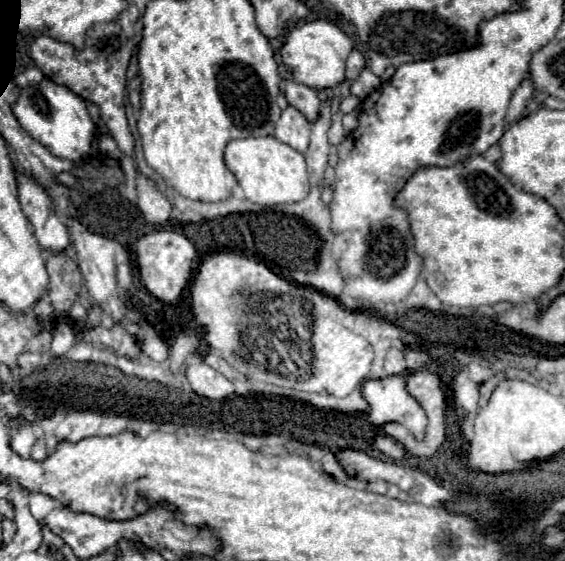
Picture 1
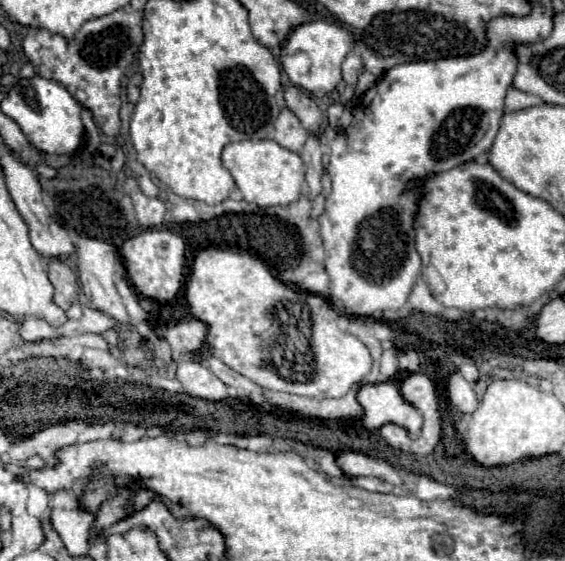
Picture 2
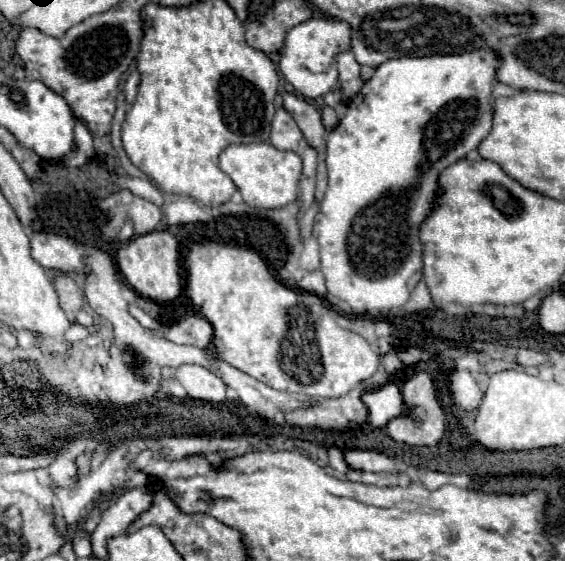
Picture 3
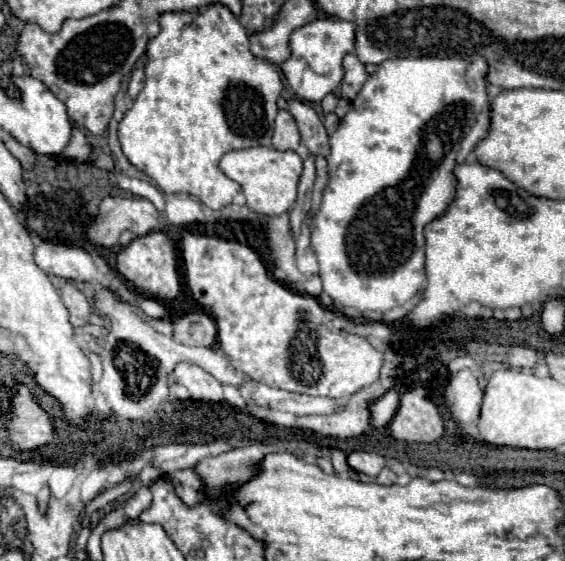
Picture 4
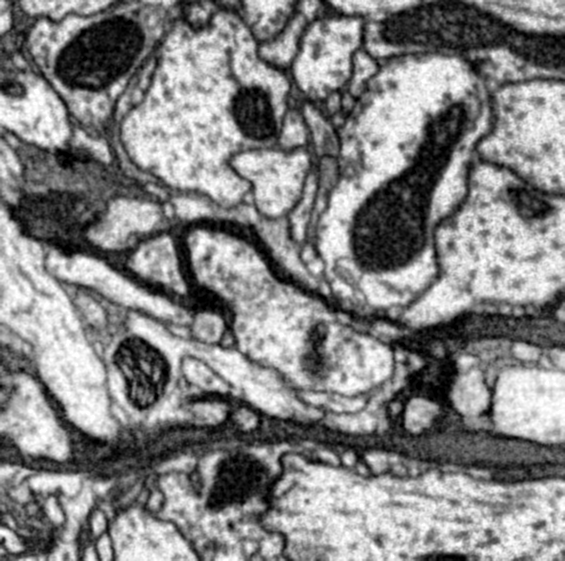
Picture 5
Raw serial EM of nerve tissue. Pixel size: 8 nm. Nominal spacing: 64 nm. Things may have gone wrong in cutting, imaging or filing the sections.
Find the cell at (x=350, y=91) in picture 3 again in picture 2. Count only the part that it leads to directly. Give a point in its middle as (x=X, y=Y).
(x=352, y=65)

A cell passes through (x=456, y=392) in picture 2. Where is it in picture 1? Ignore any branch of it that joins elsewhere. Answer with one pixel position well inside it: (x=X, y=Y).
(x=466, y=392)

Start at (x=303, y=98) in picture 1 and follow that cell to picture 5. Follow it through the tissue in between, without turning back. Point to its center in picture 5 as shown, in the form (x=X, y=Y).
(x=324, y=141)

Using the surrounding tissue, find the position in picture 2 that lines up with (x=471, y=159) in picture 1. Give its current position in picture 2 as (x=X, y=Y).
(x=465, y=159)

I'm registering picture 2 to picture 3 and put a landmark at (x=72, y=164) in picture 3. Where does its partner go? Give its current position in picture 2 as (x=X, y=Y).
(x=76, y=159)

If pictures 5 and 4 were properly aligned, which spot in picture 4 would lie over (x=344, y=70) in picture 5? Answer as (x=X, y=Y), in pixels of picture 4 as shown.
(x=339, y=74)

